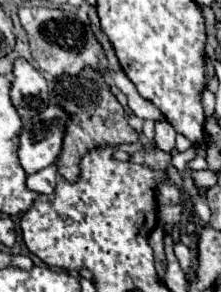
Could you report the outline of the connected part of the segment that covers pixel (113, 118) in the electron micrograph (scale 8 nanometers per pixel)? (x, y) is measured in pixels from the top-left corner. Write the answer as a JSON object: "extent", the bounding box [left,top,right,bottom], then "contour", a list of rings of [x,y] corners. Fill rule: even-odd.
{"extent":[52,67,138,181],"contour":[[[84,67],[76,79],[72,75],[64,75],[56,79],[58,85],[52,89],[52,105],[60,105],[64,113],[68,115],[66,131],[64,131],[64,141],[62,141],[62,151],[56,159],[58,173],[66,181],[76,181],[78,177],[78,163],[80,159],[96,145],[120,145],[120,143],[136,143],[138,135],[136,131],[128,125],[126,113],[114,93],[110,91],[104,75],[100,71],[92,71],[92,67]]]}

